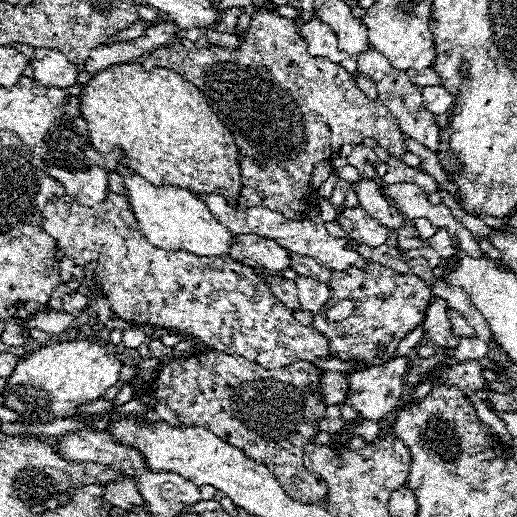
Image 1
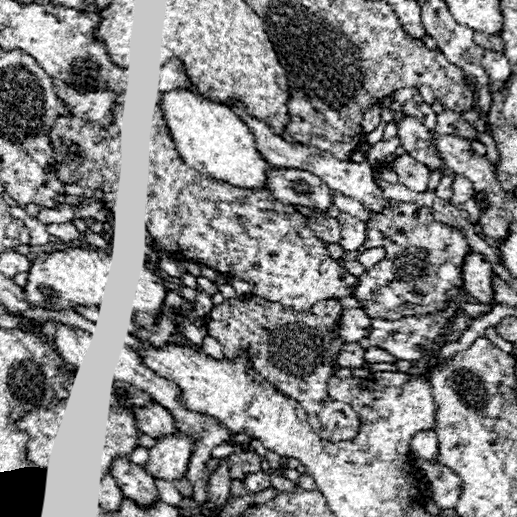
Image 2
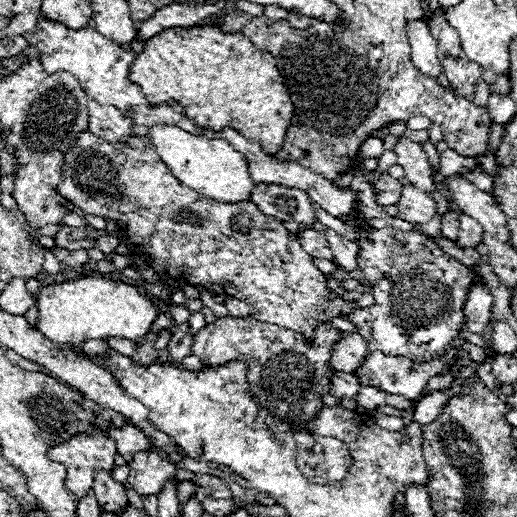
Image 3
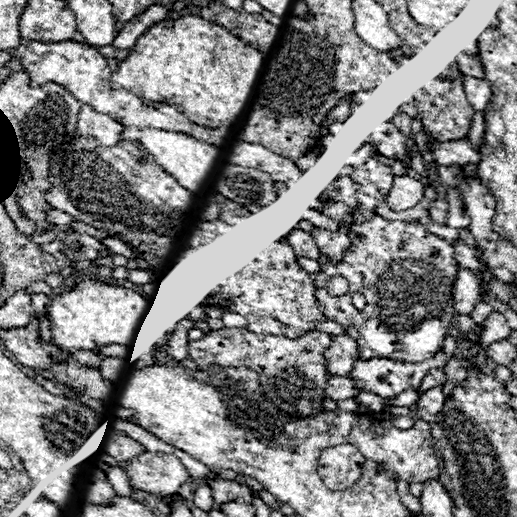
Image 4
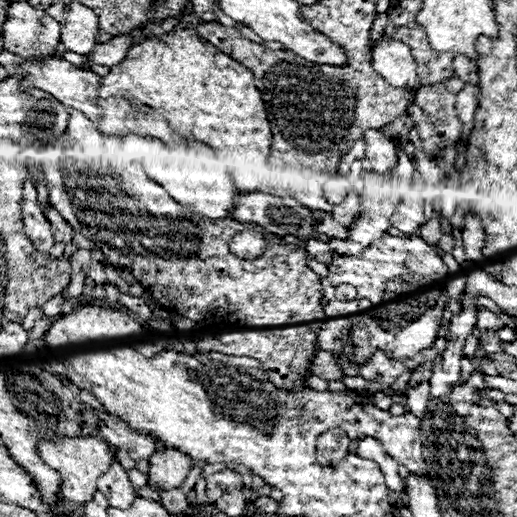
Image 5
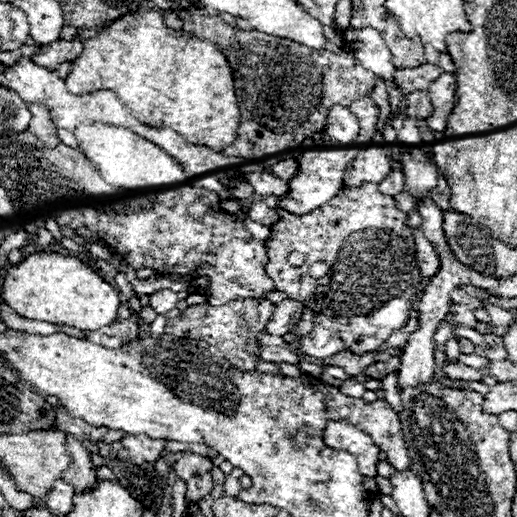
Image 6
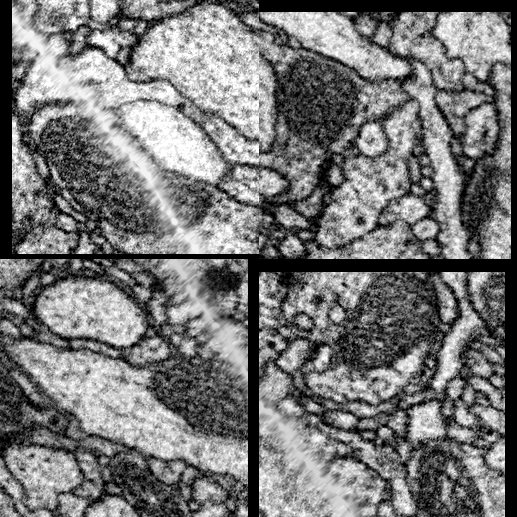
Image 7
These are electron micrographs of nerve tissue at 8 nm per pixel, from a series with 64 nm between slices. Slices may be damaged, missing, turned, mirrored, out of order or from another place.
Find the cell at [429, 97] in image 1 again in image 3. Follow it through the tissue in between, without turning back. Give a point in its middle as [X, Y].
[502, 109]

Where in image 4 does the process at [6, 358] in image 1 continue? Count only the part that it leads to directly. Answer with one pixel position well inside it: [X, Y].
[18, 312]

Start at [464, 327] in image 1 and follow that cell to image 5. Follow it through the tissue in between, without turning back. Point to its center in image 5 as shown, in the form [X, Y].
[486, 320]

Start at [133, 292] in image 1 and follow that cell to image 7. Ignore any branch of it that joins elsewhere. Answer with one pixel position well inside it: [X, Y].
[113, 178]

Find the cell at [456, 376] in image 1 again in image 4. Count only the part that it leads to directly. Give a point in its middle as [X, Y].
[503, 353]

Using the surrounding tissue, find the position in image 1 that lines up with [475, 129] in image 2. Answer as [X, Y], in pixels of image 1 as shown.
[426, 174]

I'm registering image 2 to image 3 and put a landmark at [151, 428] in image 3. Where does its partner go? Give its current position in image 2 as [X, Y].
[176, 406]

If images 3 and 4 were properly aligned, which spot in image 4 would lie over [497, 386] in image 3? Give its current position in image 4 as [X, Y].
[495, 370]

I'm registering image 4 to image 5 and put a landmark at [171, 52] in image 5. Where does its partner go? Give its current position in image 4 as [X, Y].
[178, 37]

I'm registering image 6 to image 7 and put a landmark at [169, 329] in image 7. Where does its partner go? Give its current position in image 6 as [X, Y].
[141, 306]

